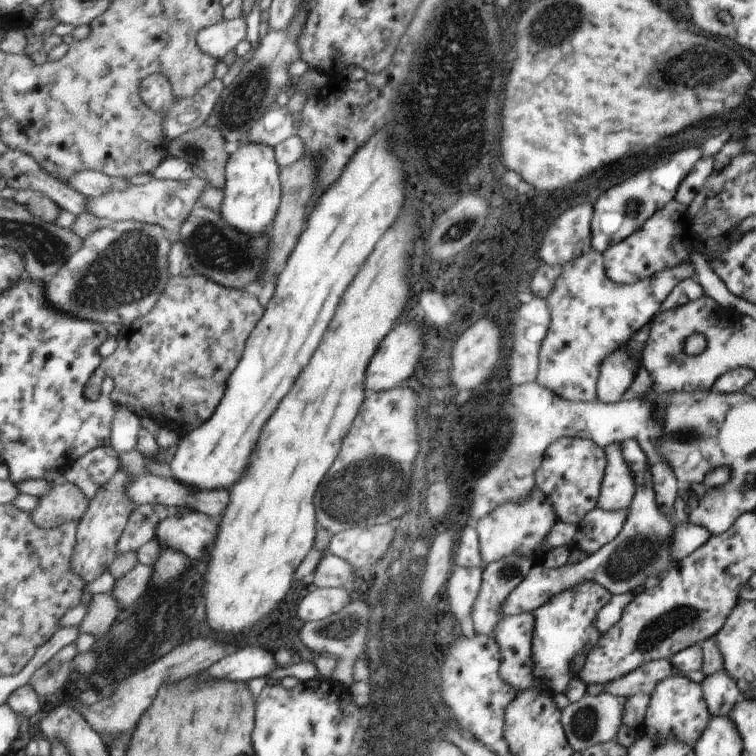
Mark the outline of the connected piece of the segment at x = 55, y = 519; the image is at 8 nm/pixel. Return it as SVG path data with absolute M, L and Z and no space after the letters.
M59 478L55 488L41 498L39 506L31 514L41 528L57 530L71 522L81 522L87 516L91 504L93 500L89 494L85 494L85 490Z

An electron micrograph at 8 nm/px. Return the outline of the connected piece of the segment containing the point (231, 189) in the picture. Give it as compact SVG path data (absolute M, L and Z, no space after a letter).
M241 144L225 164L225 184L223 184L223 202L221 218L235 230L249 236L263 236L271 216L279 206L279 176L277 164L273 160L273 146L267 144Z

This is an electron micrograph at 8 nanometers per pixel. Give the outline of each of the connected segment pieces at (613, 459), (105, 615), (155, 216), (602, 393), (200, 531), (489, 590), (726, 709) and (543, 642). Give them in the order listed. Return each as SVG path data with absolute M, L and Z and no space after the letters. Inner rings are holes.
M611 442L603 450L607 456L607 466L597 498L597 508L609 512L627 510L635 496L635 476L623 458L619 442Z
M111 592L95 594L91 598L89 612L85 614L83 622L79 624L81 636L83 634L91 634L91 636L95 636L95 640L99 640L103 634L109 632L109 628L115 622L117 614L119 614L119 608L117 608Z
M197 176L183 182L153 178L147 184L141 184L141 186L129 184L129 188L123 192L113 192L109 196L103 196L101 200L91 200L89 212L97 218L107 218L113 222L141 222L141 224L153 224L153 226L161 226L165 230L177 232L183 226L185 218L195 208L195 204L199 204L199 198L207 186L209 186L207 180L201 180Z
M627 342L613 352L603 364L599 366L599 382L597 382L597 400L603 404L617 404L619 398L627 392L635 378L635 370L641 366L641 356L627 354Z
M171 510L167 518L157 526L155 540L159 546L171 546L189 558L201 558L205 550L215 542L219 518L209 518L207 514L187 512L177 514Z
M501 558L497 562L491 562L483 566L483 578L481 578L481 592L477 596L475 608L473 608L473 630L475 634L485 634L493 638L493 628L499 624L499 620L505 616L503 604L509 598L509 594L525 580L529 574L533 558Z
M717 670L715 674L703 676L701 680L703 702L707 706L709 716L729 716L737 698L741 698L741 690L737 684L725 674L725 670Z
M587 582L553 596L539 610L531 612L535 618L535 628L531 638L531 658L533 658L531 674L535 680L543 680L553 694L563 694L569 680L577 676L577 672L573 672L571 668L573 656L577 652L587 654L601 638L601 632L597 632L595 628L595 616L609 600L611 600L609 590L605 590L595 582Z

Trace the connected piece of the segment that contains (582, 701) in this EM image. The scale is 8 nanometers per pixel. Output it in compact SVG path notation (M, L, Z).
M583 694L577 702L565 706L561 710L561 728L565 734L565 740L573 752L579 750L589 750L591 746L603 744L603 742L613 742L615 734L621 726L621 716L623 716L623 704L621 700L609 696L609 694Z

